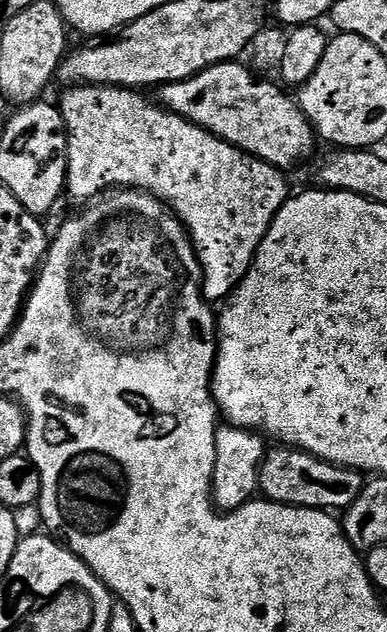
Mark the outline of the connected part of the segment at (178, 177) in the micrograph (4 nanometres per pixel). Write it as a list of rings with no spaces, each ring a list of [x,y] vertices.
[[[81,83],[79,86],[69,87],[65,92],[68,93],[61,100],[58,100],[58,107],[62,118],[66,122],[66,134],[68,135],[67,195],[69,197],[72,195],[74,199],[80,200],[79,202],[87,202],[94,199],[95,196],[99,196],[100,193],[114,188],[134,188],[141,192],[149,192],[151,196],[167,204],[175,212],[179,220],[184,221],[184,227],[187,228],[188,235],[192,238],[192,245],[196,247],[196,256],[200,260],[205,300],[209,302],[217,302],[216,300],[220,300],[219,302],[227,301],[228,297],[232,295],[232,291],[242,282],[242,278],[246,278],[246,274],[256,257],[258,246],[262,242],[262,238],[266,238],[266,234],[270,230],[278,210],[282,210],[282,206],[290,199],[288,180],[284,177],[287,175],[281,169],[270,166],[266,162],[246,154],[242,149],[228,144],[222,138],[210,134],[205,128],[200,128],[186,118],[169,112],[167,108],[161,106],[155,99],[152,99],[153,101],[147,100],[144,97],[147,95],[143,91],[134,88],[110,88],[98,84]]]

